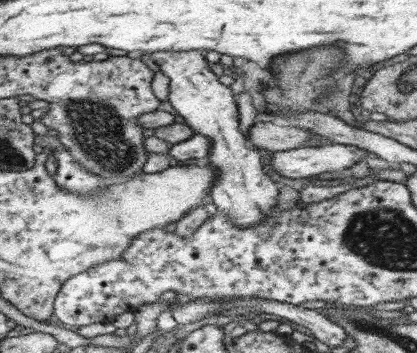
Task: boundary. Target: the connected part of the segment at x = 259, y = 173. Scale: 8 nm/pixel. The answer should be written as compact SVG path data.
M201 50L161 51L151 55L155 63L162 69L162 72L165 72L171 78L171 105L179 115L185 118L185 123L195 130L196 135L207 136L212 141L213 151L211 151L208 162L221 170L221 177L217 179L217 185L213 187L211 200L232 219L233 225L253 227L253 225L261 224L261 221L265 221L265 217L272 214L273 207L277 205L280 185L263 171L261 153L257 149L249 150L245 146L245 138L239 132L239 114L237 114L237 104L235 104L233 92L211 70L212 63Z

